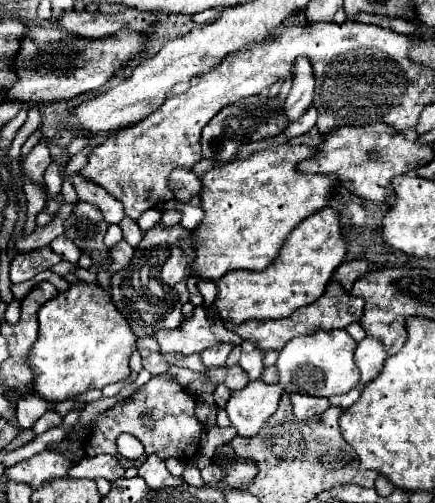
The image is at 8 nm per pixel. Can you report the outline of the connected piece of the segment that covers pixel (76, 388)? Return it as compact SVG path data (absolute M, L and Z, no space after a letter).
M77 282L69 286L67 292L61 292L57 298L45 302L39 310L39 338L33 344L27 364L33 372L33 388L35 392L47 400L47 402L63 402L71 400L87 390L101 390L107 384L121 382L129 378L129 354L135 346L135 336L129 332L129 324L125 324L125 318L113 308L113 300L109 296L109 290L101 288L99 284L85 284Z

